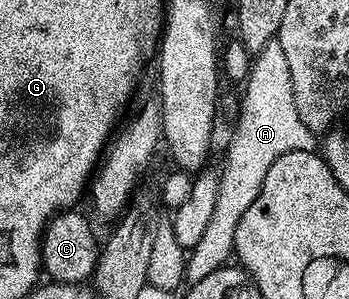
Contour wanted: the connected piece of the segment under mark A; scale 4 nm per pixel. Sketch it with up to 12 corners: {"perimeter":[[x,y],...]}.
{"perimeter":[[274,39],[243,82],[241,122],[185,281],[234,256],[235,227],[279,155],[314,152]]}

